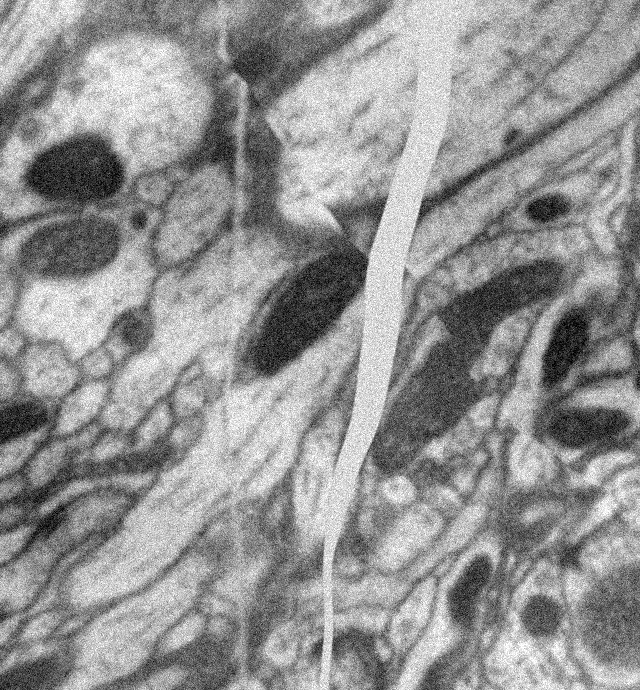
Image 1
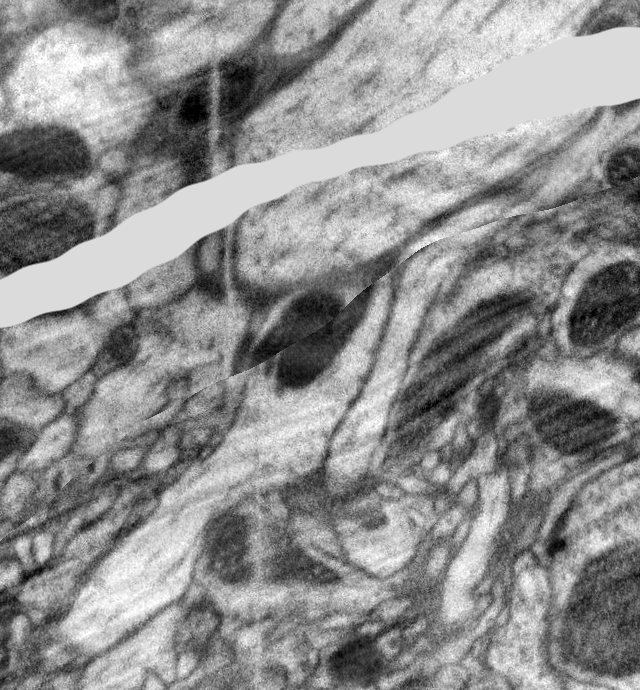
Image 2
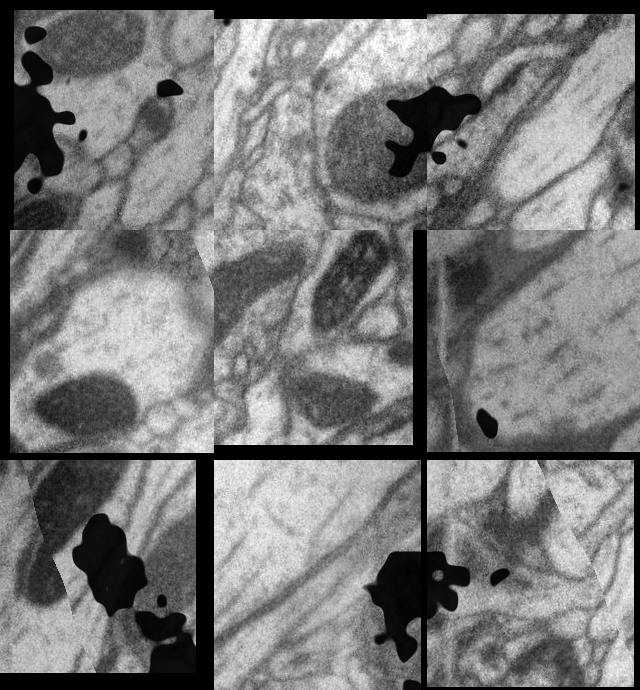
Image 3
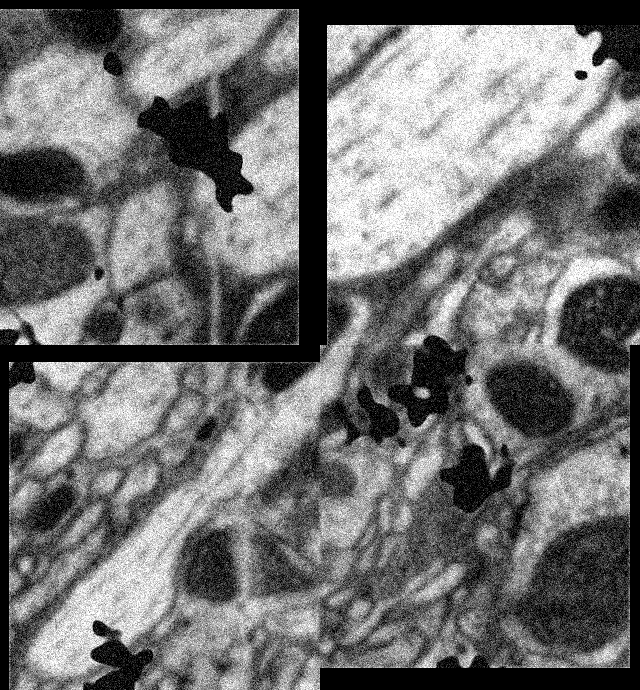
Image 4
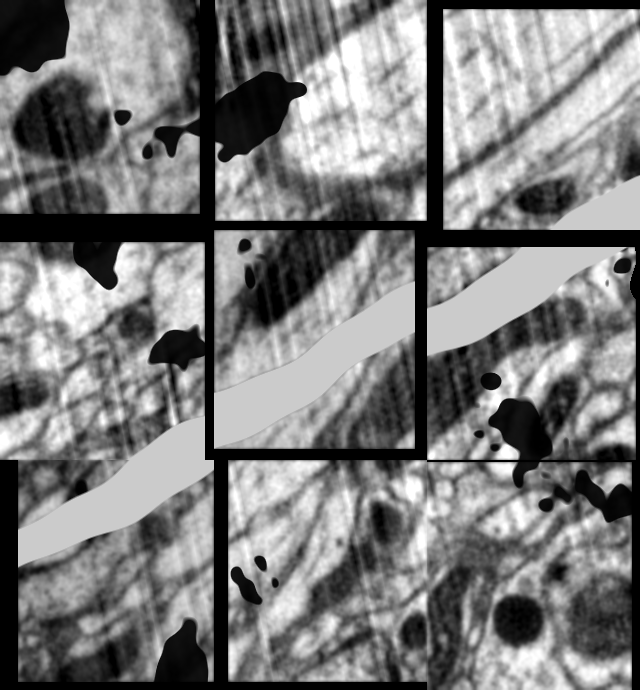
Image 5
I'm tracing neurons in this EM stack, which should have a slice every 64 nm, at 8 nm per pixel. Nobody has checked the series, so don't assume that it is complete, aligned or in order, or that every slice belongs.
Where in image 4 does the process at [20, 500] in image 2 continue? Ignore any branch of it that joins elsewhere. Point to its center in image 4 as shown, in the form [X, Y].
[22, 503]

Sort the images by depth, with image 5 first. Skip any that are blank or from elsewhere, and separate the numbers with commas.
5, 1, 3, 2, 4

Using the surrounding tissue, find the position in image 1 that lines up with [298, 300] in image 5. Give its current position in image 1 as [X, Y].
[312, 335]

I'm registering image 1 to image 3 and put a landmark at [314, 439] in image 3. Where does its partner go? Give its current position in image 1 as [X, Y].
[576, 488]

